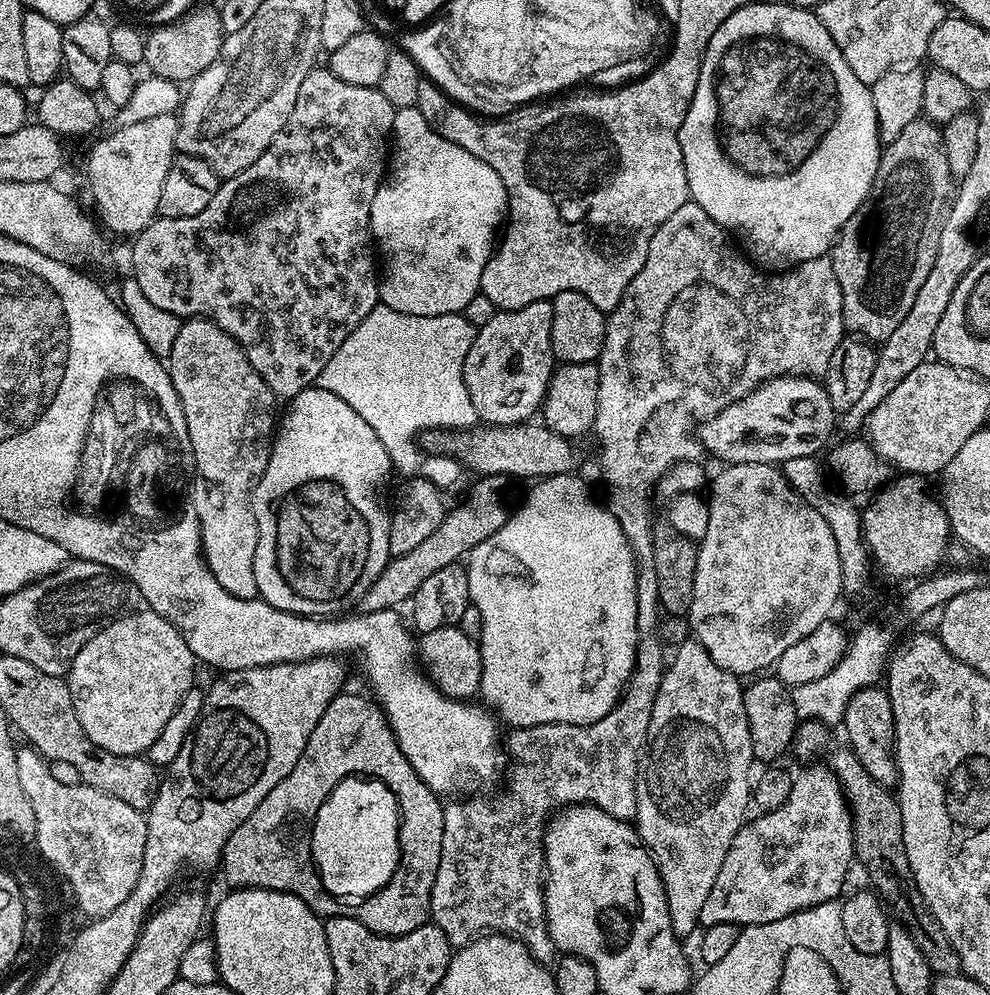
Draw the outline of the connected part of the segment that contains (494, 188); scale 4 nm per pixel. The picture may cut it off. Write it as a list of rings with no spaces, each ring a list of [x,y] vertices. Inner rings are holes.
[[[416,107],[398,108],[394,114],[394,126],[390,141],[390,167],[387,169],[386,179],[380,183],[374,194],[374,202],[370,202],[372,238],[379,255],[382,257],[382,275],[378,280],[380,303],[386,305],[390,310],[398,310],[398,314],[406,314],[407,316],[463,313],[465,308],[470,305],[470,300],[481,293],[482,270],[486,270],[486,262],[493,254],[494,245],[497,243],[498,233],[505,223],[507,211],[506,186],[502,182],[502,178],[498,178],[498,174],[494,174],[494,170],[490,170],[490,166],[486,166],[486,162],[482,162],[482,158],[474,158],[474,154],[470,154],[470,150],[462,150],[458,146],[454,146],[454,142],[446,142],[446,138],[437,134],[428,125],[426,118],[422,118],[422,114]]]

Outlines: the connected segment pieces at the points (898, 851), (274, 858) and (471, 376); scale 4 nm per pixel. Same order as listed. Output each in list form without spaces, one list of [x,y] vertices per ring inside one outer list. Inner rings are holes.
[[[850,750],[844,752],[836,752],[830,761],[832,773],[840,780],[840,787],[844,790],[844,796],[848,800],[848,810],[852,813],[852,843],[854,845],[854,856],[864,867],[864,872],[868,875],[871,887],[874,889],[881,901],[892,903],[890,912],[899,923],[904,925],[904,929],[910,934],[910,938],[914,938],[915,945],[918,950],[922,950],[926,962],[930,966],[930,970],[936,976],[958,976],[961,975],[960,959],[954,950],[954,946],[950,942],[950,938],[946,938],[946,934],[938,926],[938,922],[932,917],[927,908],[923,907],[920,901],[920,891],[916,889],[916,883],[912,877],[910,870],[910,862],[906,862],[906,846],[902,842],[902,814],[900,813],[900,801],[895,795],[892,796],[887,787],[878,782],[874,782],[874,778],[870,778],[870,774],[866,774],[866,770],[862,766],[862,762]]]
[[[341,691],[339,697],[332,700],[330,706],[326,706],[324,716],[318,718],[318,726],[314,726],[314,730],[306,742],[306,750],[302,750],[302,758],[298,758],[298,762],[294,762],[294,770],[290,770],[290,774],[286,778],[282,778],[282,782],[278,782],[278,786],[274,786],[274,790],[270,790],[270,794],[266,794],[266,798],[262,798],[262,802],[258,802],[254,814],[250,814],[250,818],[246,818],[246,822],[242,822],[242,826],[238,826],[238,830],[234,830],[234,834],[230,834],[224,847],[222,869],[224,868],[224,876],[232,883],[233,889],[265,888],[275,892],[289,892],[302,902],[306,902],[306,906],[310,906],[310,910],[317,916],[322,912],[330,912],[333,916],[341,915],[341,901],[337,900],[335,904],[332,904],[332,901],[337,897],[326,891],[316,870],[316,864],[312,860],[312,823],[315,820],[315,815],[318,814],[318,808],[326,802],[327,796],[344,779],[372,777],[381,780],[399,800],[400,823],[402,823],[400,864],[394,870],[393,877],[390,878],[388,884],[371,896],[357,899],[351,905],[353,908],[350,908],[350,914],[355,920],[362,922],[362,926],[366,926],[380,936],[410,934],[429,923],[432,915],[430,898],[438,874],[438,862],[442,862],[444,804],[441,797],[432,792],[430,786],[426,786],[426,782],[422,782],[422,778],[418,778],[414,766],[410,766],[406,754],[402,754],[392,733],[392,727],[388,725],[388,720],[384,717],[384,712],[375,699],[369,698],[367,695],[365,695],[366,697],[355,696],[354,693],[348,691]]]
[[[543,300],[530,302],[530,306],[518,310],[498,310],[490,322],[476,329],[470,354],[466,354],[464,381],[476,415],[485,425],[522,424],[541,411],[554,371],[550,342],[553,318],[551,300]]]

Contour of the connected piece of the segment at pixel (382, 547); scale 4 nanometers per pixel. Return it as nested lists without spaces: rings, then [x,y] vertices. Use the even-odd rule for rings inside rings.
[[[319,386],[303,388],[299,394],[287,401],[288,409],[283,409],[278,420],[278,427],[274,432],[272,452],[268,455],[268,465],[264,477],[256,484],[252,492],[252,513],[258,522],[258,550],[254,554],[254,578],[259,599],[265,600],[270,606],[278,610],[293,612],[299,616],[315,616],[317,618],[336,618],[347,613],[351,606],[359,605],[360,599],[370,590],[370,586],[382,574],[391,557],[389,545],[389,509],[380,505],[380,488],[388,480],[388,471],[392,468],[393,457],[388,447],[374,434],[370,422],[362,418],[356,410],[346,406],[342,398],[330,394]]]

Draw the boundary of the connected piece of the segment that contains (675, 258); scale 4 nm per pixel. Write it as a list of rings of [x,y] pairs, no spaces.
[[[691,202],[678,206],[678,210],[674,210],[674,214],[670,214],[670,218],[662,222],[662,226],[658,226],[654,238],[650,238],[650,250],[646,250],[646,262],[642,262],[642,270],[634,274],[630,286],[626,286],[626,294],[622,294],[622,302],[618,302],[613,312],[607,313],[606,319],[608,322],[606,338],[598,361],[600,381],[594,425],[594,435],[596,434],[600,439],[600,476],[604,479],[602,503],[618,522],[618,526],[622,526],[622,534],[626,534],[626,542],[630,542],[634,550],[641,550],[640,548],[648,550],[652,547],[654,519],[652,520],[652,508],[644,504],[644,499],[650,496],[656,483],[674,465],[687,460],[696,462],[701,459],[699,456],[702,456],[702,449],[699,439],[694,438],[692,420],[696,420],[695,422],[709,420],[710,417],[726,410],[726,406],[749,396],[759,384],[774,376],[823,377],[824,371],[828,369],[830,354],[838,350],[840,341],[846,336],[842,314],[842,286],[838,286],[838,278],[834,278],[834,266],[828,256],[819,256],[810,262],[797,264],[795,268],[769,274],[748,259],[747,255],[730,239],[729,233],[716,224],[714,218],[710,218],[710,214],[702,210],[702,206]]]

